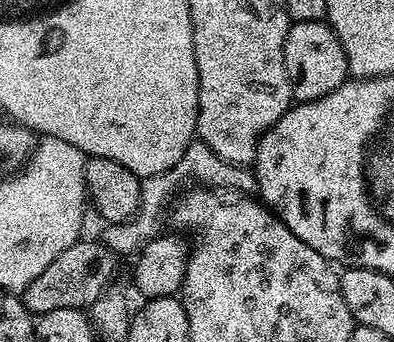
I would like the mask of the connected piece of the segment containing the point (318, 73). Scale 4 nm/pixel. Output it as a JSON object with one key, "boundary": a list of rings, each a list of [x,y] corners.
{"boundary":[[[328,21],[295,22],[287,32],[287,40],[283,44],[283,64],[287,68],[287,80],[291,84],[291,92],[297,102],[314,102],[339,88],[350,77],[347,56],[343,52],[343,44],[333,31]]]}

